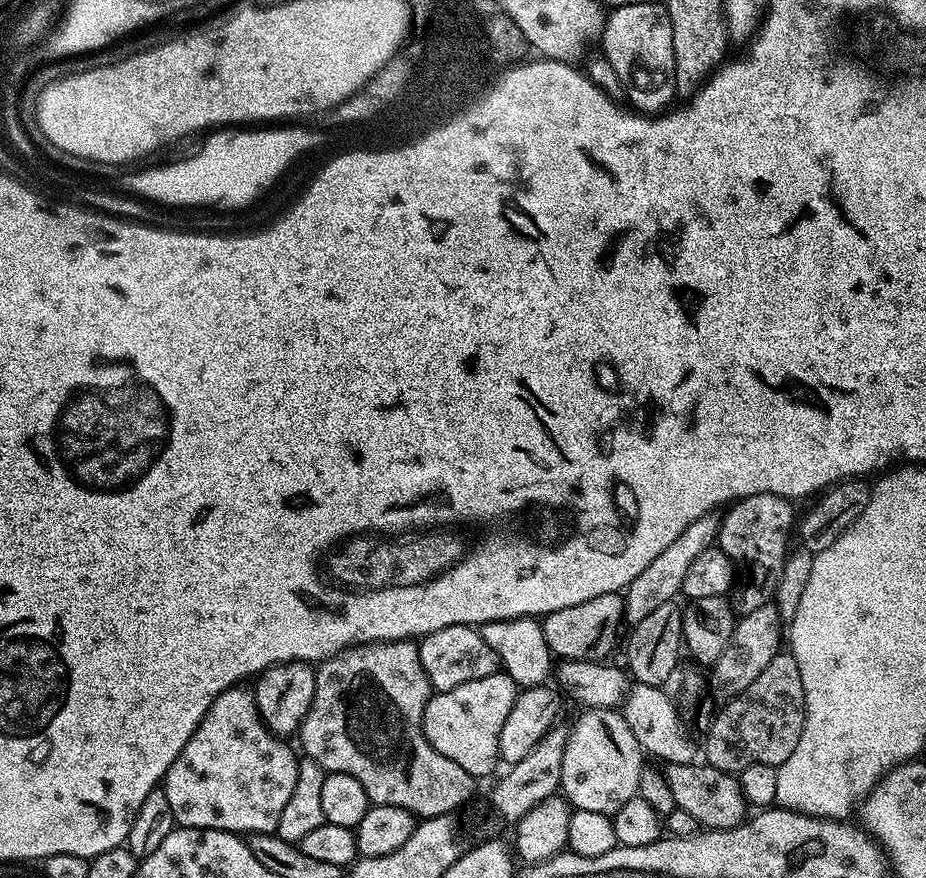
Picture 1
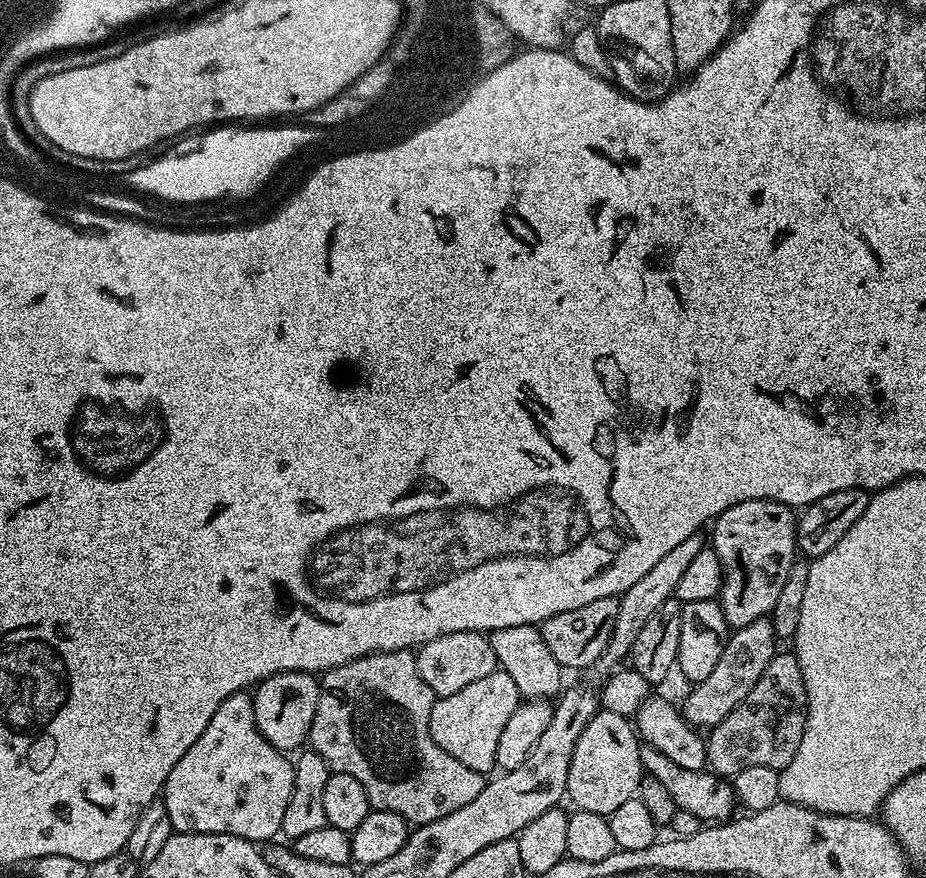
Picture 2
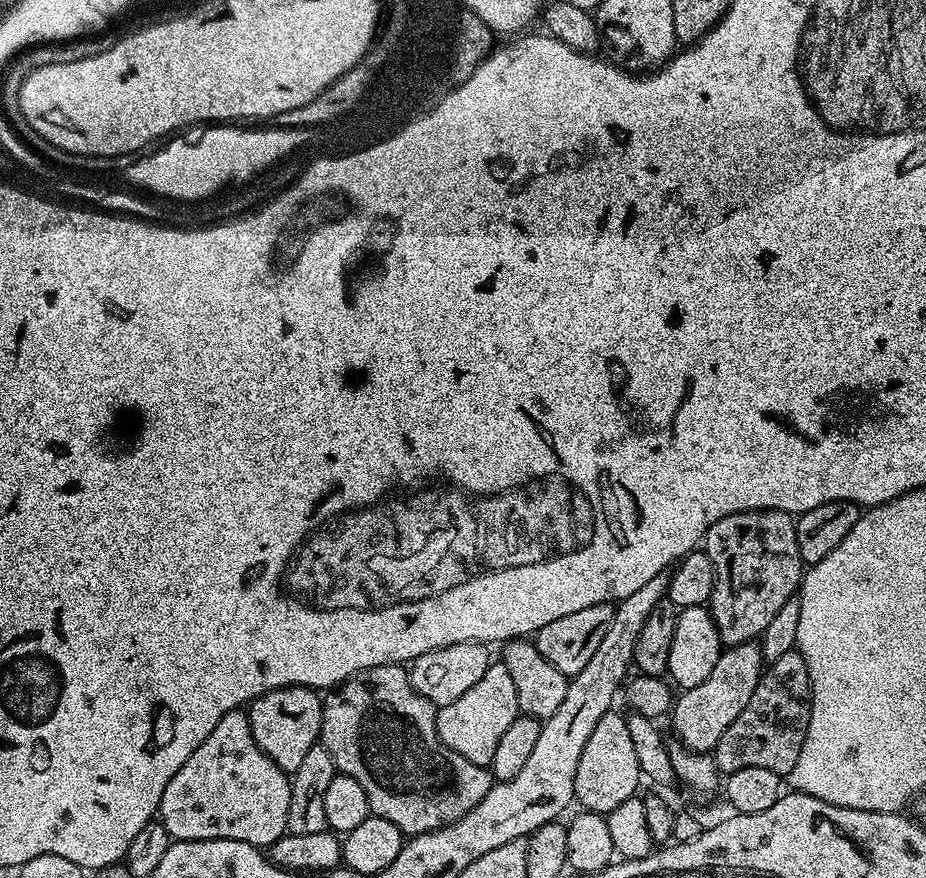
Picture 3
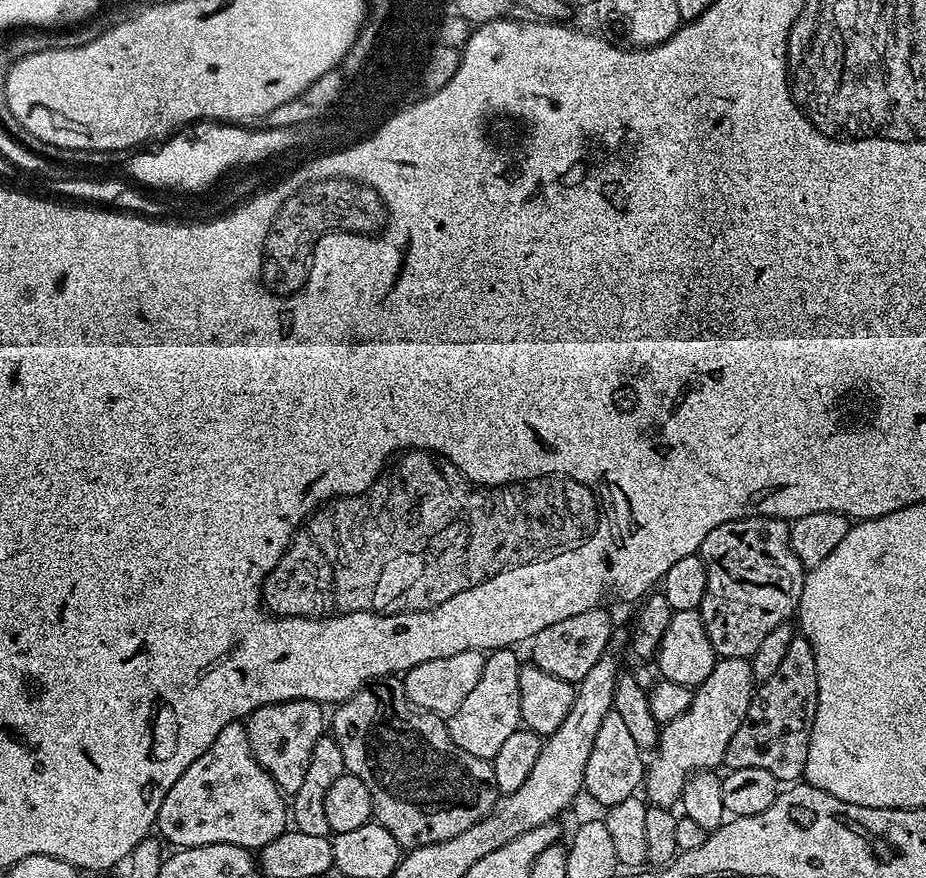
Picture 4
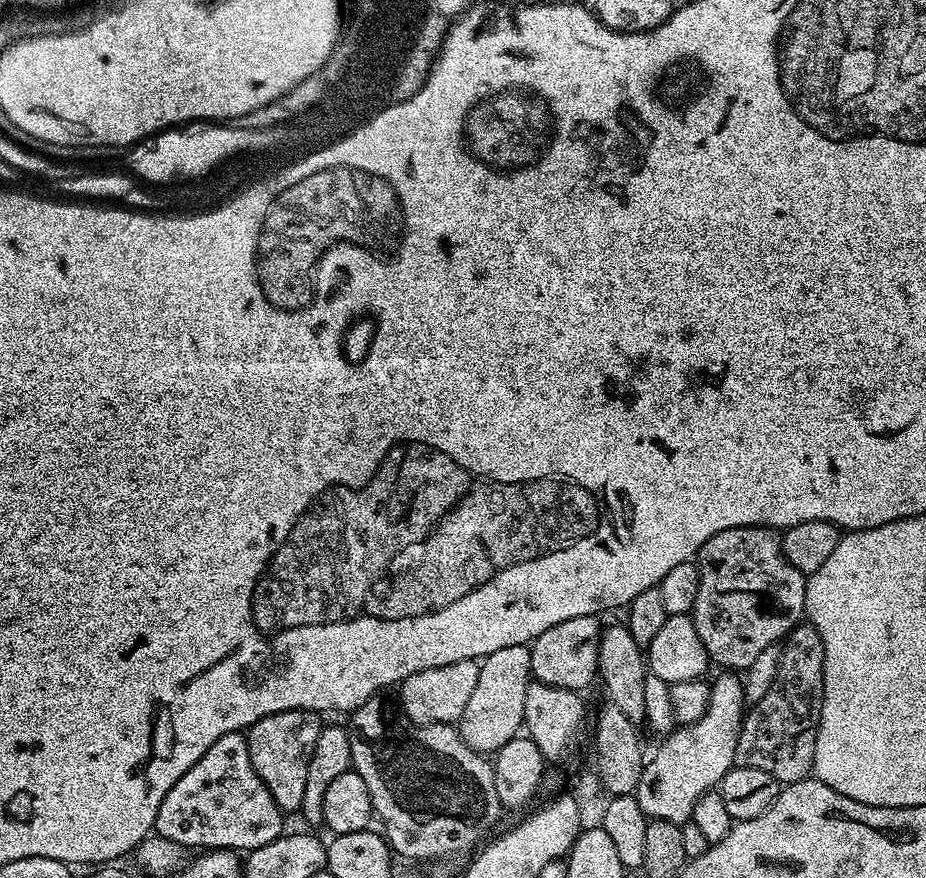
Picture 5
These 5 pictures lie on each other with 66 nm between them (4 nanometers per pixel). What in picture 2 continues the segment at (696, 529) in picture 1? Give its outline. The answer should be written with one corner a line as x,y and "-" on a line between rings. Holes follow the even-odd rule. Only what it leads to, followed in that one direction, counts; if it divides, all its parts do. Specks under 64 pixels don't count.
694,535
686,538
686,542
678,542
678,546
674,546
674,550
670,550
670,554
665,554
655,564
654,570
650,570
650,574
638,578
638,582
634,582
634,586
630,586
630,590
626,590
623,596
619,597
618,618
614,618
614,630
610,634
610,642
604,653
597,658
594,665
595,671
611,674
623,665
620,664
623,660
625,663
631,657
634,638
638,638
638,633
642,631
646,618
650,618
650,614
654,614
654,610
658,610
658,606
662,606
675,597
678,578
682,578
682,573
686,571
686,565
694,559
694,554
698,554
698,550
702,547
700,539
699,535

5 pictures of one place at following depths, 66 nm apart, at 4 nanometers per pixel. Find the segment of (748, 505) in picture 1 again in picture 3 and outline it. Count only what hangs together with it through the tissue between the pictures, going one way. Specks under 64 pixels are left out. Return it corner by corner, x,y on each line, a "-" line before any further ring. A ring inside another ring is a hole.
754,510
730,514
710,526
702,541
703,551
714,562
714,590
710,611
718,626
720,643
724,646
753,643
770,626
774,614
797,595
802,579
802,561
796,537
796,522
791,512

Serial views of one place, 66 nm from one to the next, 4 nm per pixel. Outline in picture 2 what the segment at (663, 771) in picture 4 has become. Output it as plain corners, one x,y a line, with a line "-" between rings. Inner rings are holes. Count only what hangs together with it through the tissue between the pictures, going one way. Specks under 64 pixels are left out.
771,619
755,620
750,622
750,626
735,629
724,643
722,658
718,658
718,666
714,666
710,678
699,681
682,703
684,719
697,730
710,730
722,722
722,718
726,718
726,714
730,714
730,710
734,710
734,706
754,690
754,682
762,678
762,670
770,666
777,651
778,641

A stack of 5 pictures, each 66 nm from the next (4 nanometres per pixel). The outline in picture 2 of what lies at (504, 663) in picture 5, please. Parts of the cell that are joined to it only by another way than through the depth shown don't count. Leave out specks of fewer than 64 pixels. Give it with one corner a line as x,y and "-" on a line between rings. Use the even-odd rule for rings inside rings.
499,670
491,672
478,682
470,682
470,686
458,690
458,694
437,698
430,710
430,738
434,738
450,758
458,758
462,766
475,772
491,773
496,768
498,737
502,735
510,714
514,714
521,703
514,678

